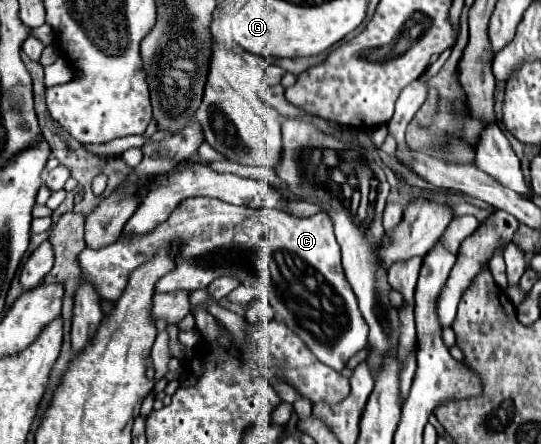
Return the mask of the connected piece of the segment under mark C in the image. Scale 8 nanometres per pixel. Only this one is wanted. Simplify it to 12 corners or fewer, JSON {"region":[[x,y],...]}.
{"region":[[183,199],[79,255],[103,299],[183,239],[157,293],[233,275],[335,371],[367,345],[331,217]]}

